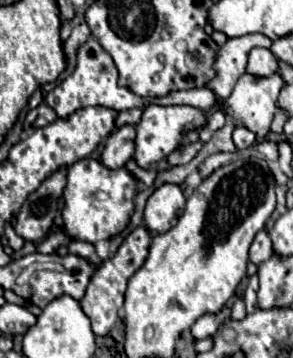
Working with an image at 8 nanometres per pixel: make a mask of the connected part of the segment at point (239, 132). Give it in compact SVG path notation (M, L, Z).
M236 126L236 128L234 128L234 134L232 134L232 140L234 140L234 144L236 144L238 150L244 150L244 148L248 148L250 144L254 144L256 134L252 134L246 126Z

